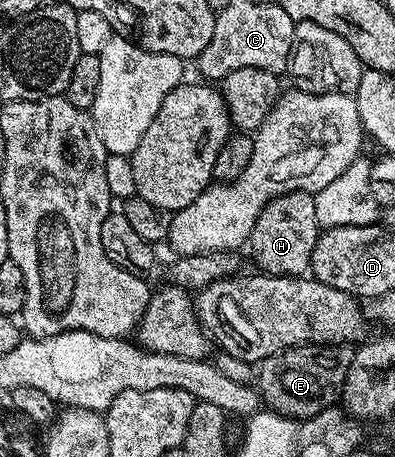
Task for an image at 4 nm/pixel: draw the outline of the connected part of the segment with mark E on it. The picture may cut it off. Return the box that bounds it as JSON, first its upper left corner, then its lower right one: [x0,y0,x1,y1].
[257,344,352,420]

